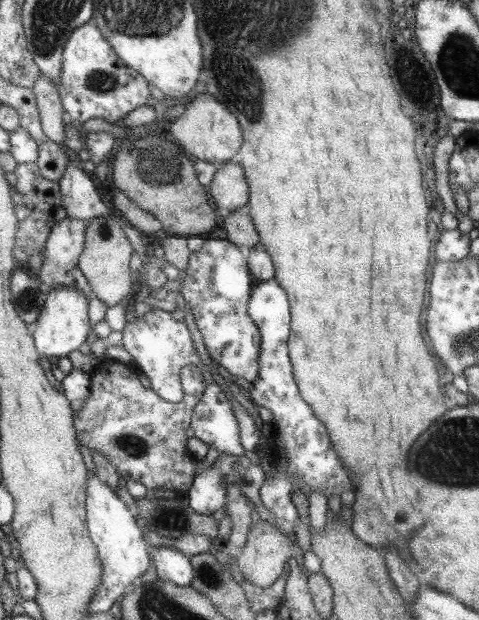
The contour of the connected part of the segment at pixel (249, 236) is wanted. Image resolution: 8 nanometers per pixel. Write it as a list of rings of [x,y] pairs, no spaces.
[[[239,208],[236,211],[226,212],[224,216],[224,229],[228,231],[228,240],[233,245],[246,248],[248,251],[260,244],[259,234],[252,223],[252,217],[241,213]]]

